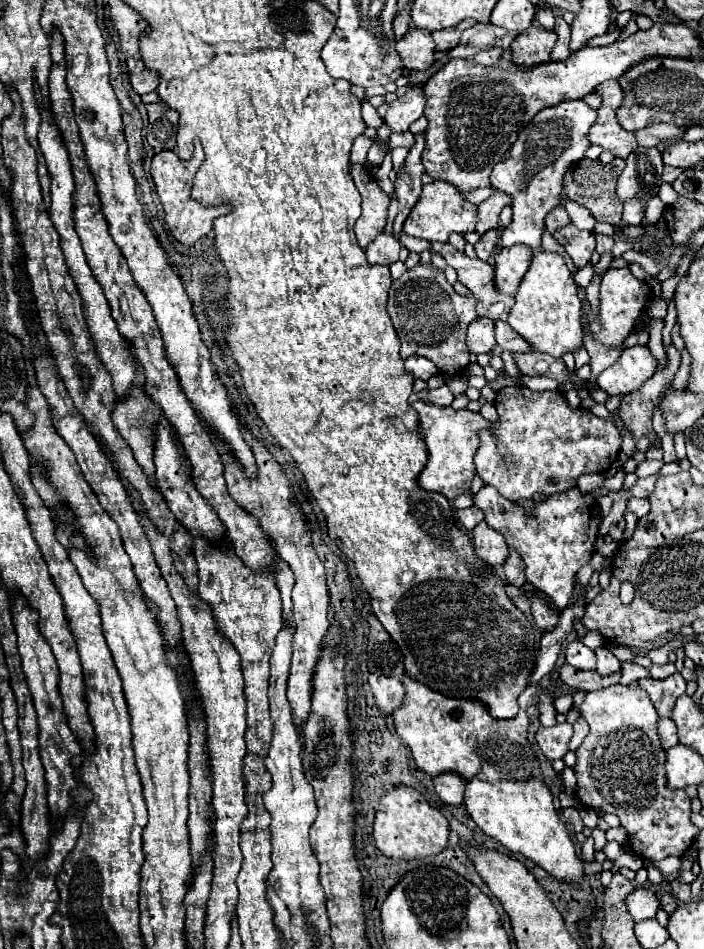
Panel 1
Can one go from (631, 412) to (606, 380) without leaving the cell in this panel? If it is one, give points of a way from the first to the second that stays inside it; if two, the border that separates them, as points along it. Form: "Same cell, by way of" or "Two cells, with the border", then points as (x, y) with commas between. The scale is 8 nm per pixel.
Two cells, with the border (622, 396), (634, 393), (636, 392), (636, 390), (639, 390), (657, 372)

